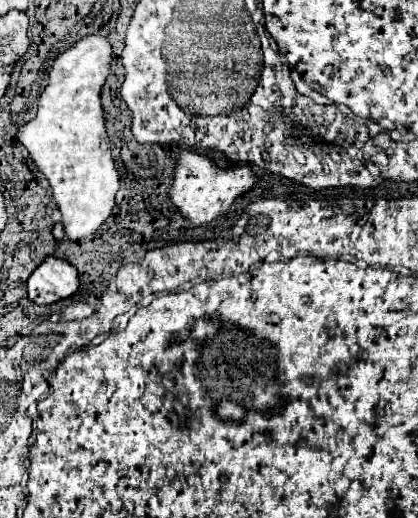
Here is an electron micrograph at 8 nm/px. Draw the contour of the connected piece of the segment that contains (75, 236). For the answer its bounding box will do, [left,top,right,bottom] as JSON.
[16,36,120,240]

